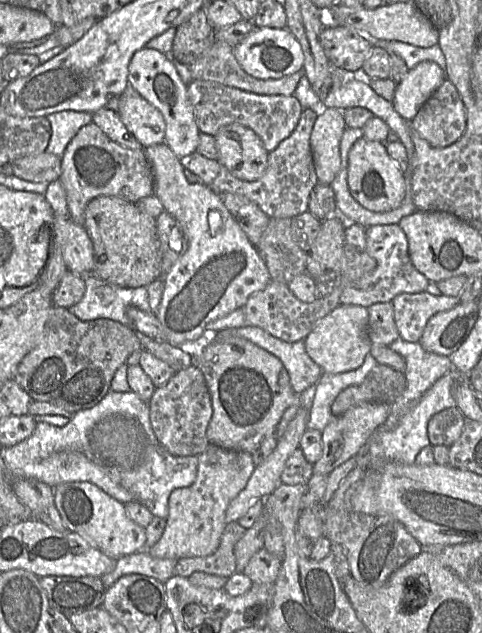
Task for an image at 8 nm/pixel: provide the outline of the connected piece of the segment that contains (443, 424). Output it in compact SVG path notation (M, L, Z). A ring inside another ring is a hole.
M456 406L435 414L427 426L430 444L450 447L462 434L465 423L465 416Z

